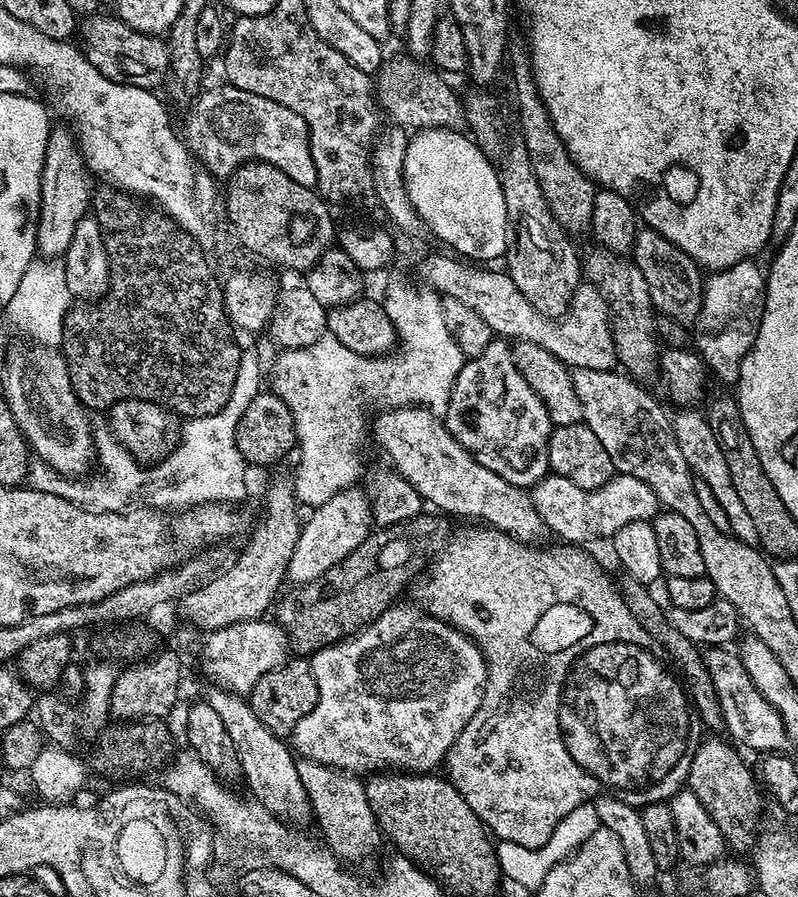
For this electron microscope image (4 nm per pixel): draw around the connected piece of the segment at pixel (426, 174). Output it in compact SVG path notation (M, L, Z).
M421 128L405 152L406 194L436 240L449 244L455 255L488 266L492 236L507 237L510 227L506 198L498 174L475 139L455 128Z

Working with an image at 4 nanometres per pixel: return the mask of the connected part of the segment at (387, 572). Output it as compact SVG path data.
M428 514L421 515L418 520L418 525L420 524L418 530L420 533L422 533L414 542L414 548L415 551L409 556L407 564L398 564L394 568L388 568L385 569L380 564L380 554L382 550L386 546L386 534L387 531L382 528L375 529L373 532L370 532L366 539L362 543L358 545L358 547L355 548L354 551L349 554L346 559L342 559L334 565L334 567L331 567L330 570L326 572L326 574L322 577L320 580L315 580L313 583L303 584L299 585L298 587L295 587L294 589L291 589L292 592L283 600L283 598L279 601L279 608L278 608L278 617L276 617L277 623L280 625L280 627L285 632L285 637L287 638L289 642L289 647L291 648L291 651L298 656L311 656L315 652L319 651L322 648L327 647L329 644L336 644L338 642L341 642L345 638L351 637L352 635L355 635L356 633L359 633L362 629L365 629L366 627L369 627L371 624L373 624L381 614L384 613L385 610L387 610L389 607L395 605L403 596L401 596L402 592L405 590L405 592L409 589L409 586L411 585L412 581L415 581L416 579L419 579L421 575L424 574L424 572L427 571L429 565L433 563L433 561L436 559L436 556L438 553L441 552L444 548L447 548L450 544L451 538L452 538L452 529L450 530L450 524L451 521L444 516L438 515L438 514L432 514L436 516L428 516Z

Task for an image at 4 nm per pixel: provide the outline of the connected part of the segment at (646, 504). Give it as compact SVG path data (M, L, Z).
M549 474L532 485L530 495L545 529L572 546L588 546L591 540L607 541L628 524L651 521L658 512L654 490L638 478L621 474L613 475L601 488L583 488L570 478Z

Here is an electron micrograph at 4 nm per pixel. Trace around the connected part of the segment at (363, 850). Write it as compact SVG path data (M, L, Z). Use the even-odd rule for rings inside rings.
M300 758L297 759L296 765L298 776L302 778L302 786L307 788L311 811L314 816L316 814L324 832L323 839L328 841L333 853L346 861L362 860L374 851L380 840L382 841L382 832L369 800L365 781L359 775L340 772L313 760Z

